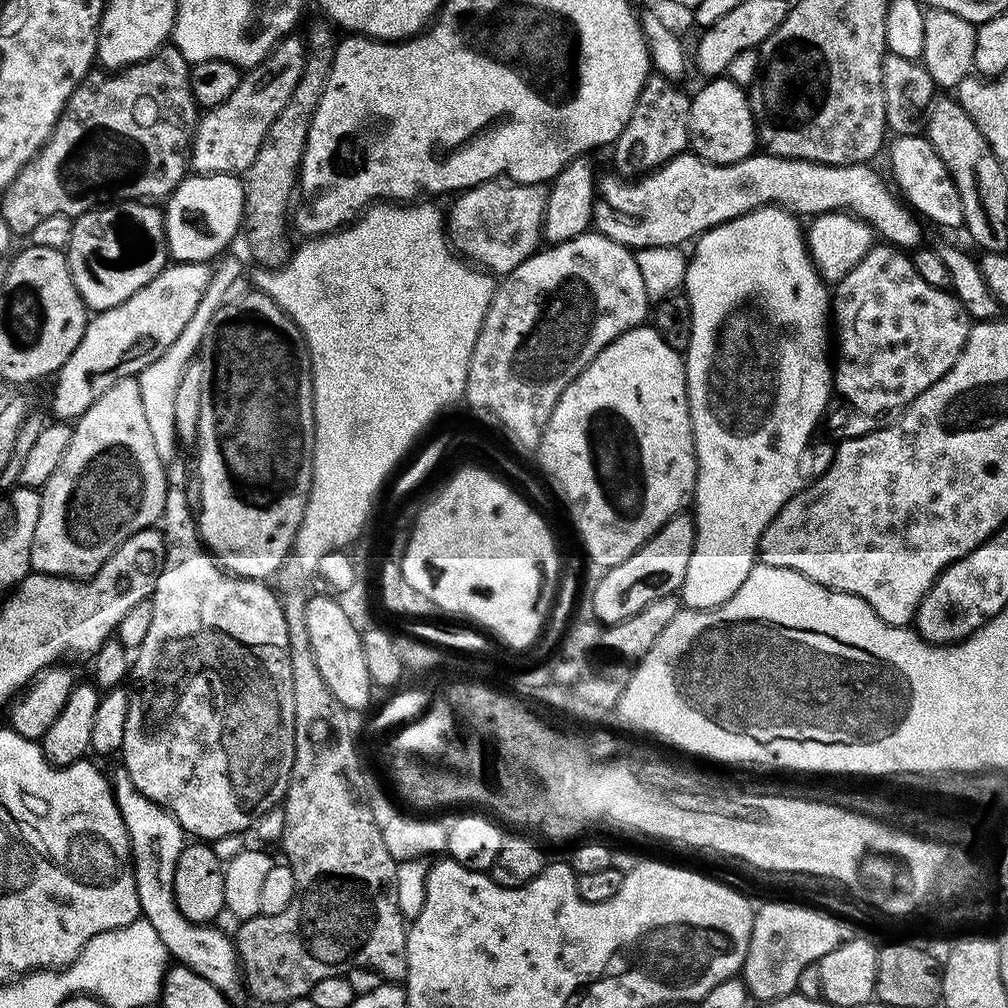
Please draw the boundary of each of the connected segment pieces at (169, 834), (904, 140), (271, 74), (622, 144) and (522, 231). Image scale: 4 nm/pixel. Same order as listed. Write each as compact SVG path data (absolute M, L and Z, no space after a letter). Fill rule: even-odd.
M120 770L114 776L116 805L126 822L126 830L132 847L132 865L138 886L138 902L143 919L154 926L158 938L162 938L162 946L169 957L177 965L184 965L195 974L206 978L228 998L242 992L242 969L240 958L236 955L236 946L231 935L212 924L195 924L190 922L178 910L174 898L174 866L178 862L178 854L182 854L186 843L186 833L174 817L165 808L150 802L146 794L139 792L128 773Z
M893 135L886 148L886 156L887 152L888 164L892 167L890 180L898 189L903 203L907 204L917 217L925 221L928 219L930 223L937 224L940 228L963 229L964 215L962 214L962 198L958 198L958 186L950 170L946 170L946 162L942 162L938 150L934 150L927 135Z
M289 34L272 47L261 64L247 69L238 82L238 90L218 106L207 109L197 119L190 145L190 168L201 176L210 174L243 174L258 155L258 146L266 138L266 130L274 126L274 118L282 114L282 106L290 102L298 78L304 69L304 36Z
M649 75L638 94L638 102L630 114L630 122L626 122L626 130L618 134L611 149L617 173L632 178L637 174L650 172L653 168L661 168L667 160L683 156L689 151L688 112L692 108L692 102L689 93L676 87L680 86L664 76Z
M504 178L484 180L464 189L453 200L452 209L446 212L448 243L473 265L503 278L541 247L548 201L545 185L517 184Z

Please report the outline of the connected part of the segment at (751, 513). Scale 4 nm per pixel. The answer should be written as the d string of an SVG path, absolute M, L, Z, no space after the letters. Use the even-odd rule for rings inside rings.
M761 206L753 212L735 216L725 224L719 224L708 232L700 233L695 241L696 249L687 257L687 272L683 287L692 307L692 333L686 349L688 374L688 409L692 419L692 437L696 443L696 491L694 493L694 519L696 537L690 554L690 566L686 566L684 585L679 590L684 608L717 608L726 602L746 582L752 565L757 563L756 548L761 547L760 535L766 526L782 510L790 498L807 488L816 477L828 471L834 455L833 445L811 444L812 431L821 427L830 407L833 365L830 363L830 288L824 283L808 255L808 245L802 224L788 209L779 206Z

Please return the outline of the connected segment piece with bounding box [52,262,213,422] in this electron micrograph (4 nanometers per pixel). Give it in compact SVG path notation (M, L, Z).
M172 262L150 282L146 282L142 290L130 294L126 302L105 312L95 313L89 319L86 330L82 334L82 342L74 346L74 354L70 354L70 358L66 358L59 372L55 373L56 385L52 388L52 412L56 416L53 417L60 422L79 420L82 414L86 414L86 410L90 410L90 406L94 406L98 398L102 398L106 390L110 390L110 386L114 386L114 382L118 382L123 376L136 376L146 366L150 366L150 362L163 356L164 351L174 342L174 338L178 338L178 334L186 330L186 322L194 318L194 310L198 310L198 302L202 302L202 294L206 294L206 286L210 286L212 274L213 269L207 263Z

